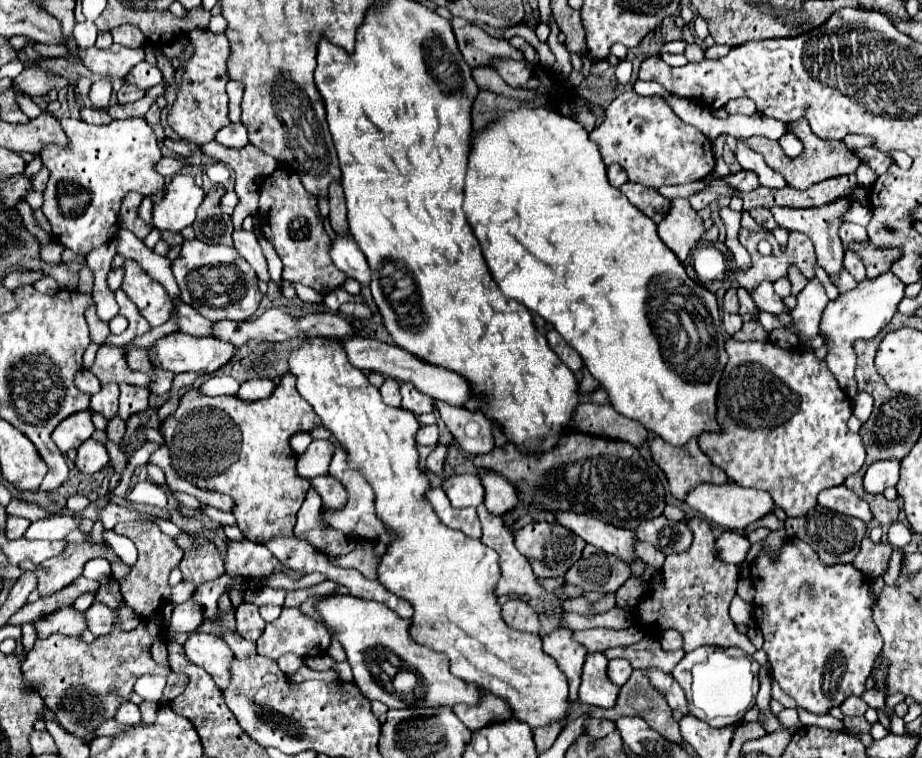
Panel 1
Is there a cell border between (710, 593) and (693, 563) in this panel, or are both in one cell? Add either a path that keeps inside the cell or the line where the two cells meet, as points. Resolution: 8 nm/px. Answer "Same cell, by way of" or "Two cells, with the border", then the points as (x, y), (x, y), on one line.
Same cell, by way of (708, 574)

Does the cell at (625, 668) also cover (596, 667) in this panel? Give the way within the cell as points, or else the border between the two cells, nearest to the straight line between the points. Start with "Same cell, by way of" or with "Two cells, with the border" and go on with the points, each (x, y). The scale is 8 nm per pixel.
Two cells, with the border (608, 660), (608, 678), (610, 679), (610, 682), (613, 682), (614, 686), (617, 686), (619, 689)

